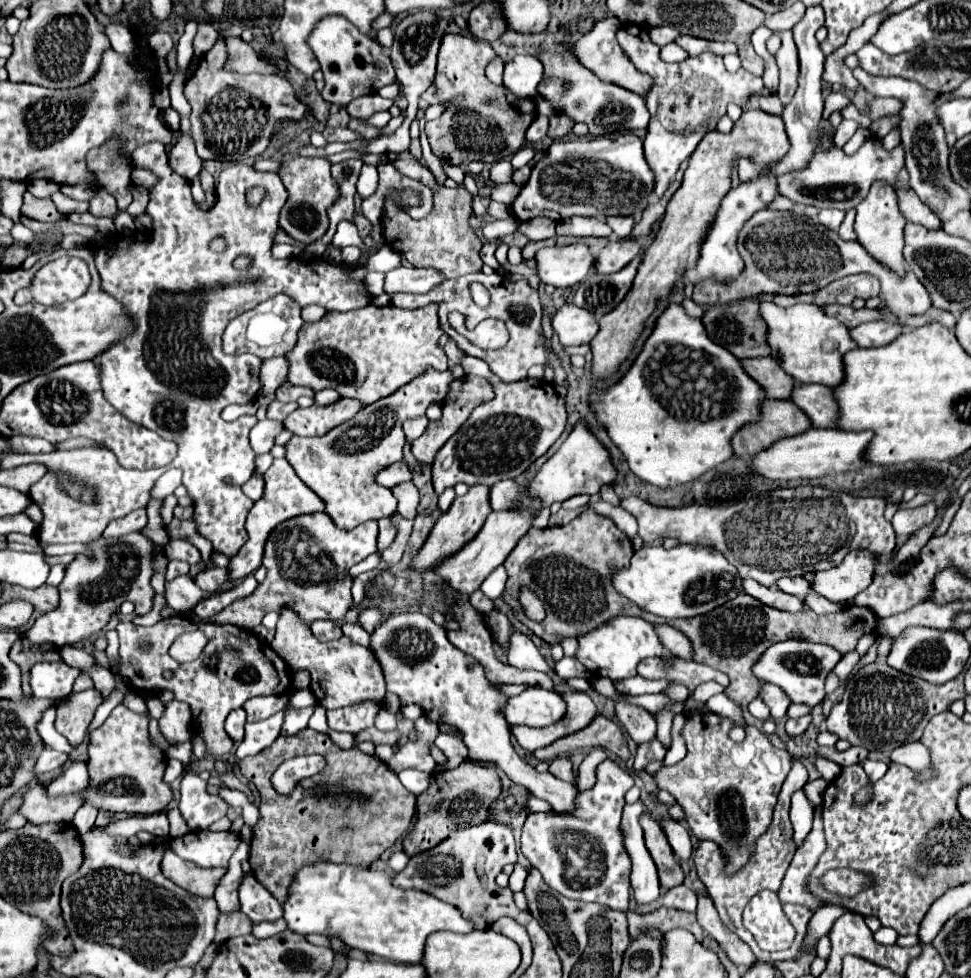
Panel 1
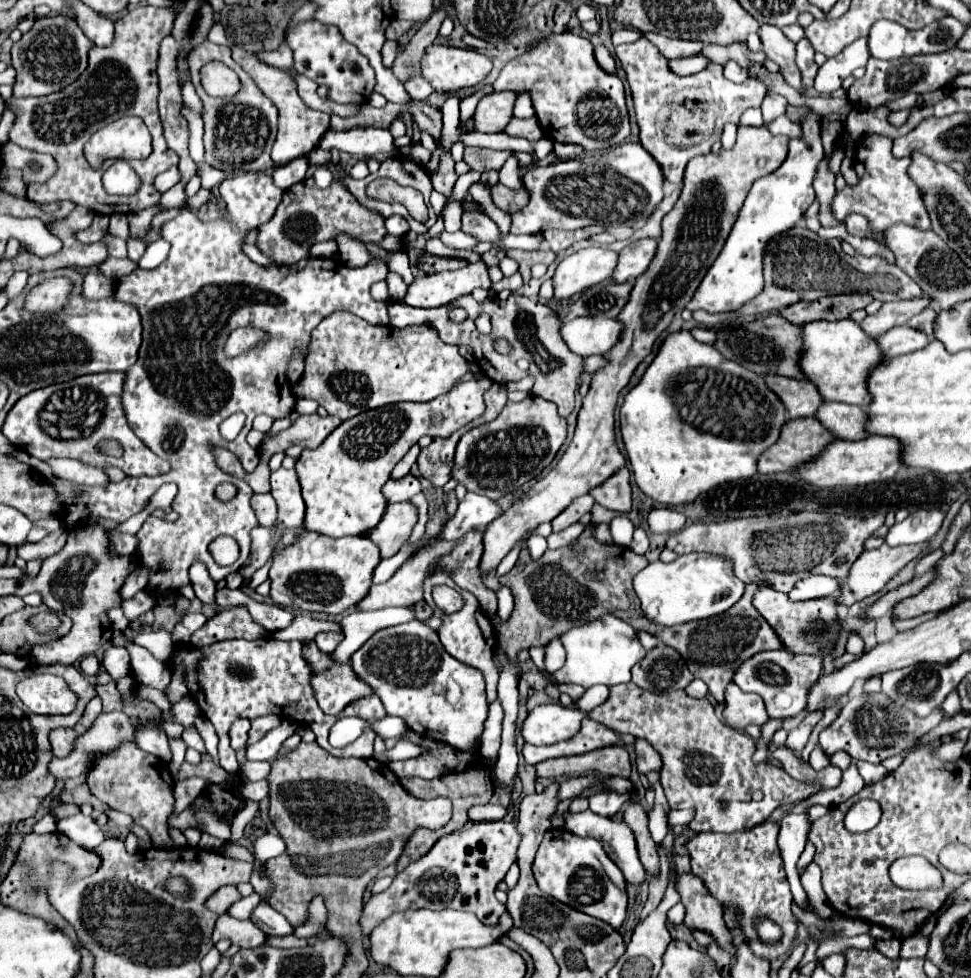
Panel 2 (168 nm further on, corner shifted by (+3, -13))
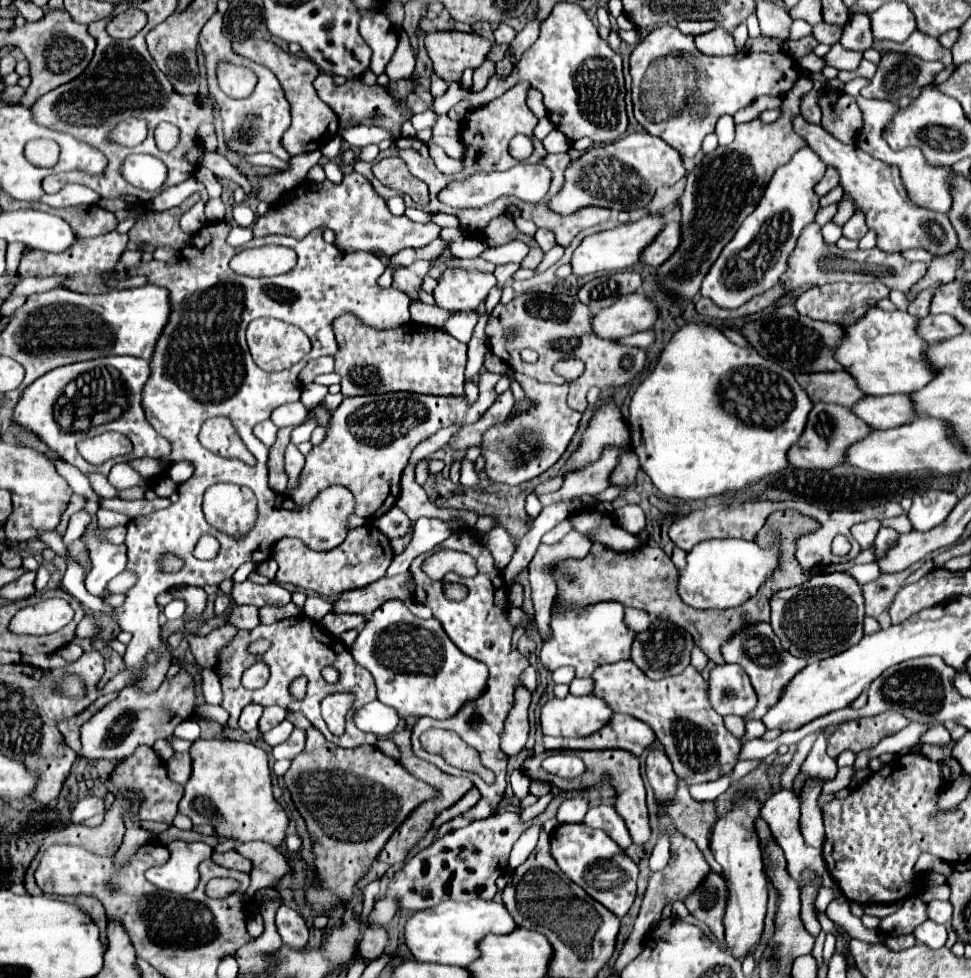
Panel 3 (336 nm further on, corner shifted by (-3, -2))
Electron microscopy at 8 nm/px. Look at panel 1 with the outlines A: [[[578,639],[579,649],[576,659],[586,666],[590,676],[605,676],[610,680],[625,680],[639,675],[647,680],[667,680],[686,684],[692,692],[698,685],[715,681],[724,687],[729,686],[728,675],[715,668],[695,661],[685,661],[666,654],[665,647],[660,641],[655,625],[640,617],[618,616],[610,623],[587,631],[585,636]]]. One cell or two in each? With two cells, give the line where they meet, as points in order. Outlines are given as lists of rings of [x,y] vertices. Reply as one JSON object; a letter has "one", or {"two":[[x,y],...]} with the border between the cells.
{"A":{"two":[[666,655],[645,658],[636,667],[637,674]]}}

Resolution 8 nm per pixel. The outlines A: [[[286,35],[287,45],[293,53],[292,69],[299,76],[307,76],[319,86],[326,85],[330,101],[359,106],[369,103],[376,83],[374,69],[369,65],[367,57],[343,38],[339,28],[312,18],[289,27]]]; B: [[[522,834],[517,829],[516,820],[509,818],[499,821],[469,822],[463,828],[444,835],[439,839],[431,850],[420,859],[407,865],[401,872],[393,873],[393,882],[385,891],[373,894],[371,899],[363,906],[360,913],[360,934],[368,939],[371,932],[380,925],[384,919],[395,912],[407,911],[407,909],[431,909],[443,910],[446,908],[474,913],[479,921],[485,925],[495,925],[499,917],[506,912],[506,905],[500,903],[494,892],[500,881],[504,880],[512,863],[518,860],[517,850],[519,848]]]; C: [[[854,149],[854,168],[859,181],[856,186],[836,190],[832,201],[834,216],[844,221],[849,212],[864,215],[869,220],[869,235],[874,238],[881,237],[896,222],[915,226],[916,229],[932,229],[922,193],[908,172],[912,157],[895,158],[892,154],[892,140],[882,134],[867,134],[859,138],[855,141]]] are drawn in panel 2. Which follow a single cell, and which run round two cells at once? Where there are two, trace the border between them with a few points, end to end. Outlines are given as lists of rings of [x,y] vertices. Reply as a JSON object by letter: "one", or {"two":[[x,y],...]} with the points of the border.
{"A":"one","B":"one","C":"one"}

